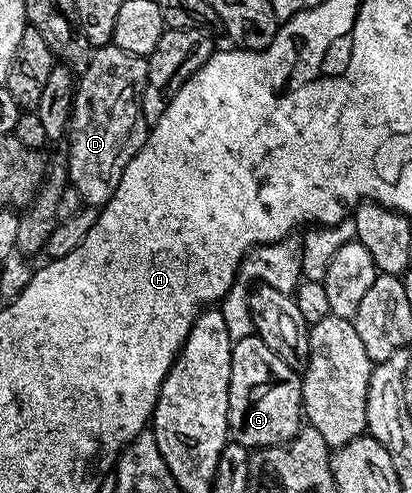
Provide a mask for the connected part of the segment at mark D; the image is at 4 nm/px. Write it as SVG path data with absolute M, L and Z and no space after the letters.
M112 43L97 46L91 53L94 54L91 55L86 70L83 71L82 77L80 73L77 78L74 90L74 110L70 112L68 181L87 206L102 207L116 191L120 183L120 175L124 175L124 167L128 167L130 160L146 142L148 122L142 114L140 98L142 88L146 85L148 67L146 66L147 58L137 57L128 51L120 51L120 47Z

